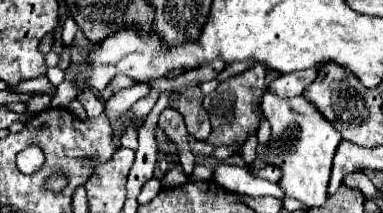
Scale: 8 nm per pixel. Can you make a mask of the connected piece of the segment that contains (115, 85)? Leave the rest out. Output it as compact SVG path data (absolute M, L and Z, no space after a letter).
M117 75L107 87L105 87L105 91L101 93L101 99L109 99L113 93L117 93L117 91L121 91L121 89L127 89L127 87L131 87L135 81L131 81L127 75Z

